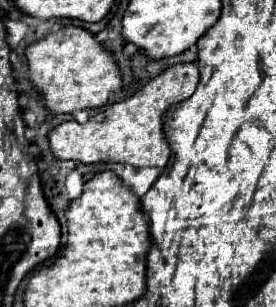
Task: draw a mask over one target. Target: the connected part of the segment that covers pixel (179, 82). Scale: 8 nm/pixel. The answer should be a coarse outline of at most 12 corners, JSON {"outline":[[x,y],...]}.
{"outline":[[178,63],[48,133],[60,161],[164,169],[162,113],[198,85]]}

